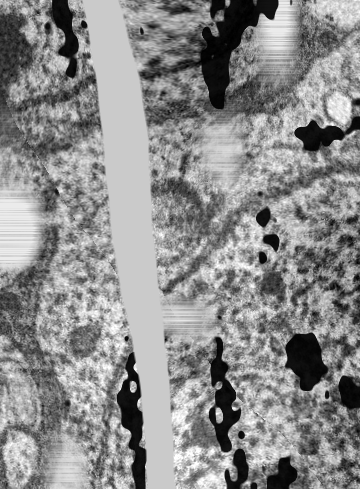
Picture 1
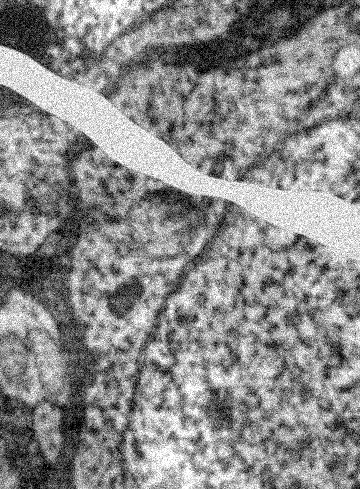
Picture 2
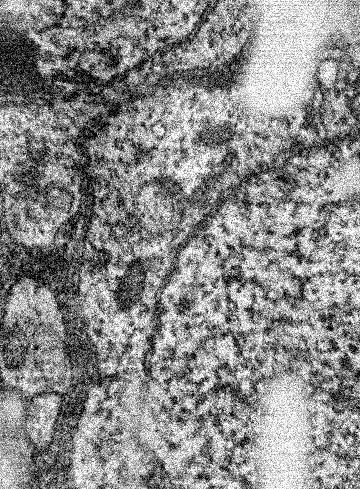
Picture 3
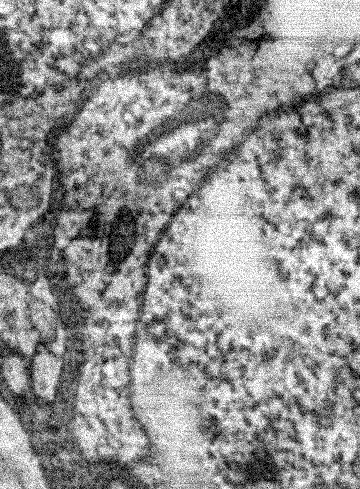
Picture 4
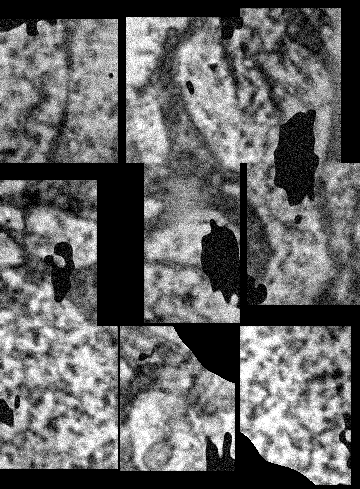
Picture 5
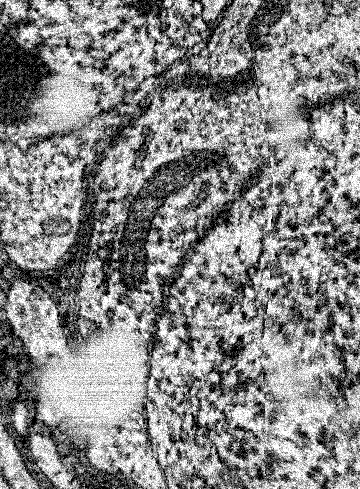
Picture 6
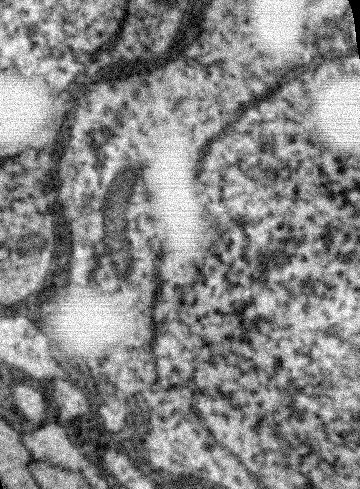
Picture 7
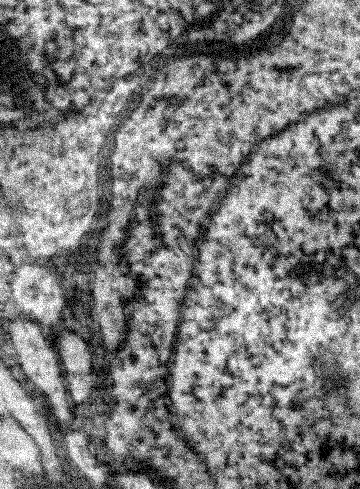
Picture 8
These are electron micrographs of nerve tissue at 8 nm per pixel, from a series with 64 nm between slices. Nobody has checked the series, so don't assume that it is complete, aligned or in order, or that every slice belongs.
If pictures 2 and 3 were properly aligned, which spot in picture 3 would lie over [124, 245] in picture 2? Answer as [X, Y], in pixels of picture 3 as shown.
[126, 229]

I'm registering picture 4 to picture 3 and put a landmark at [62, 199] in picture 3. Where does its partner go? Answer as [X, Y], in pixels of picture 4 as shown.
[28, 199]

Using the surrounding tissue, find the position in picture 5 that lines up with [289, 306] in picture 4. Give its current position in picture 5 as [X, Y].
[28, 438]

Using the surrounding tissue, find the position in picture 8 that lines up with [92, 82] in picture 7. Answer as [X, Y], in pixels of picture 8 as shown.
[176, 57]

